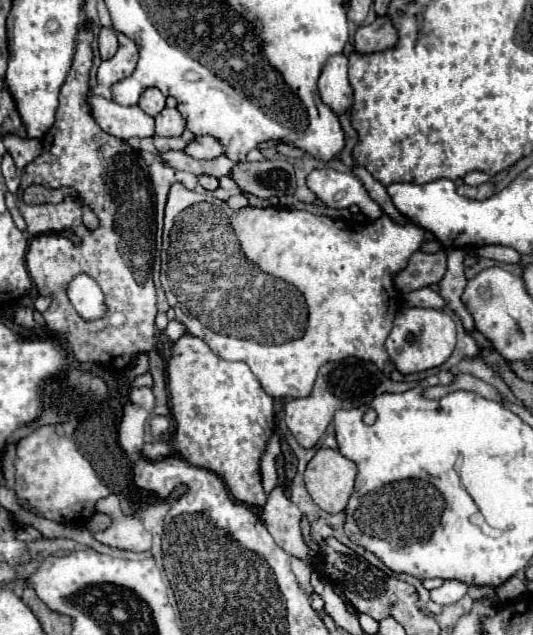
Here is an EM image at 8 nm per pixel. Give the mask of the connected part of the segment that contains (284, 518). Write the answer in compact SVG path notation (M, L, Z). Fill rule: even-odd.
M279 487L269 493L261 513L261 521L265 523L279 547L283 547L291 555L307 559L309 547L303 541L301 511L285 497Z

